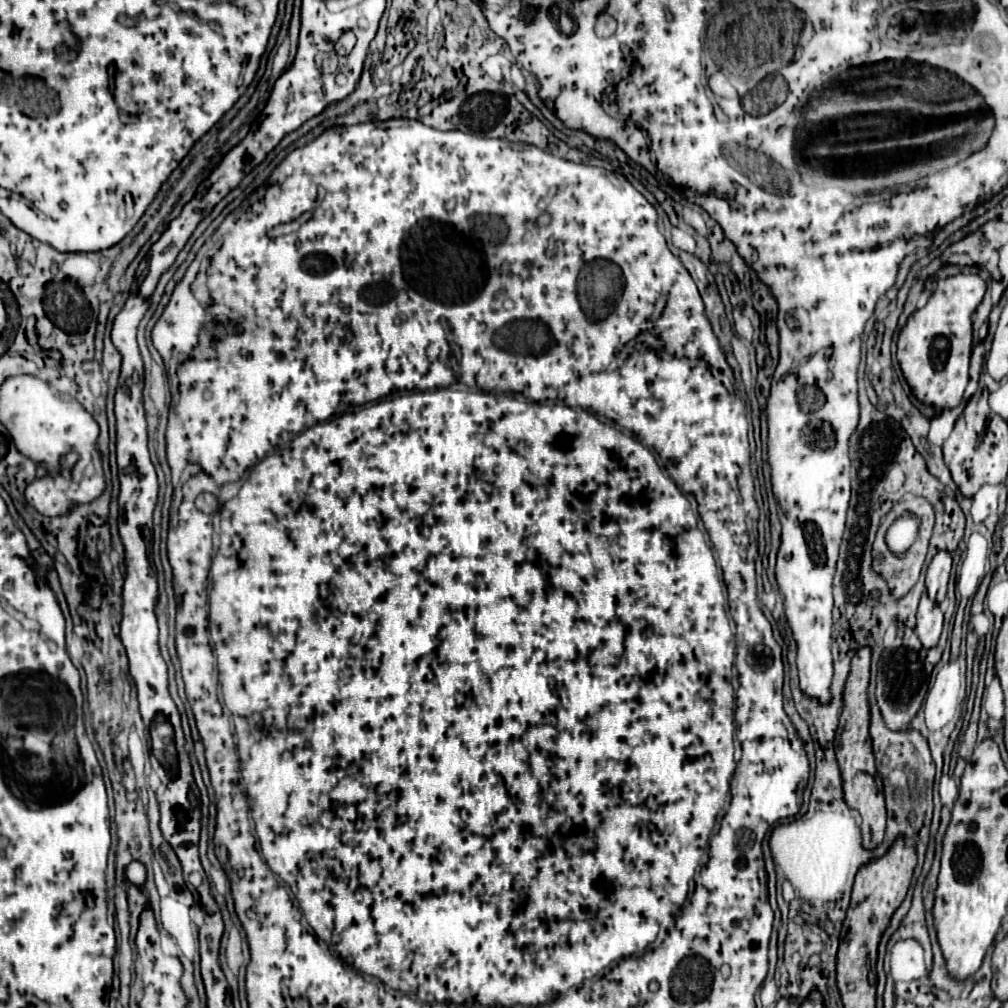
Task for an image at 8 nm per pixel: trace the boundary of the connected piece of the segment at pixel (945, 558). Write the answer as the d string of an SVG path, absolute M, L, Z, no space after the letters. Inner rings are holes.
M946 549L938 551L932 559L932 563L928 565L926 589L928 589L930 599L934 599L936 603L942 603L942 599L946 597L946 585L948 585L950 569L952 569L952 555Z

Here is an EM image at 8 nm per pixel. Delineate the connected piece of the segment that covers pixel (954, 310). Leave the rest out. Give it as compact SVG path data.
M956 273L936 279L928 303L908 317L898 337L898 363L924 405L940 409L956 407L968 385L968 365L972 353L972 313L980 305L986 283L978 273Z

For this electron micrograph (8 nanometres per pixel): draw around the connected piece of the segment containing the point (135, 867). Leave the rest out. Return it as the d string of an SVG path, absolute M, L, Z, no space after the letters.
M134 861L126 867L126 877L128 877L128 881L132 881L136 885L142 885L146 881L146 867L142 863Z

